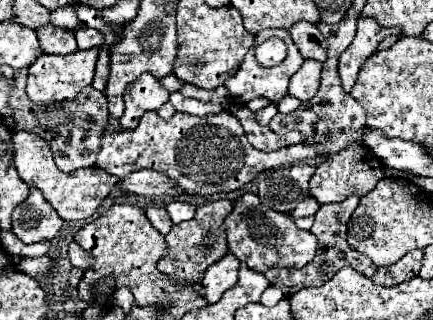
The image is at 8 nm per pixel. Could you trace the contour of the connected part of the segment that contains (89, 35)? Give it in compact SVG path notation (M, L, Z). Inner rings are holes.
M77 28L75 38L77 38L77 48L79 50L99 48L103 44L103 34L99 30L93 30L93 28Z

